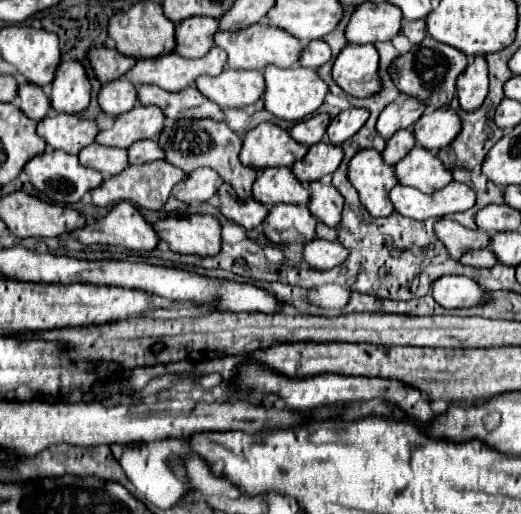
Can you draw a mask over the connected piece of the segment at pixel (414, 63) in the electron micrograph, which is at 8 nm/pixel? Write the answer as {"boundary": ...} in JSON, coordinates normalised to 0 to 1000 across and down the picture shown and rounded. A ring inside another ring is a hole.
{"boundary":[[[820,68],[812,84],[797,88],[785,99],[785,130],[777,126],[777,107],[766,107],[758,115],[758,169],[785,189],[797,189],[804,200],[820,208],[820,216],[854,208],[869,185],[873,185],[873,154],[896,126],[896,111],[885,99],[873,99],[869,91],[858,91],[850,84],[839,84]]]}

